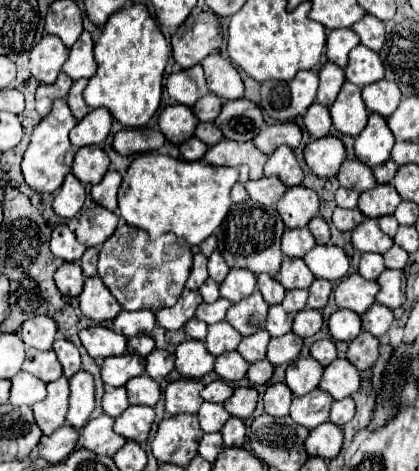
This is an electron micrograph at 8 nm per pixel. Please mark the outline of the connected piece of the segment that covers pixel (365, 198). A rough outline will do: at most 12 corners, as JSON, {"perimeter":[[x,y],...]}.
{"perimeter":[[393,185],[359,195],[359,211],[371,219],[391,215],[401,197]]}

